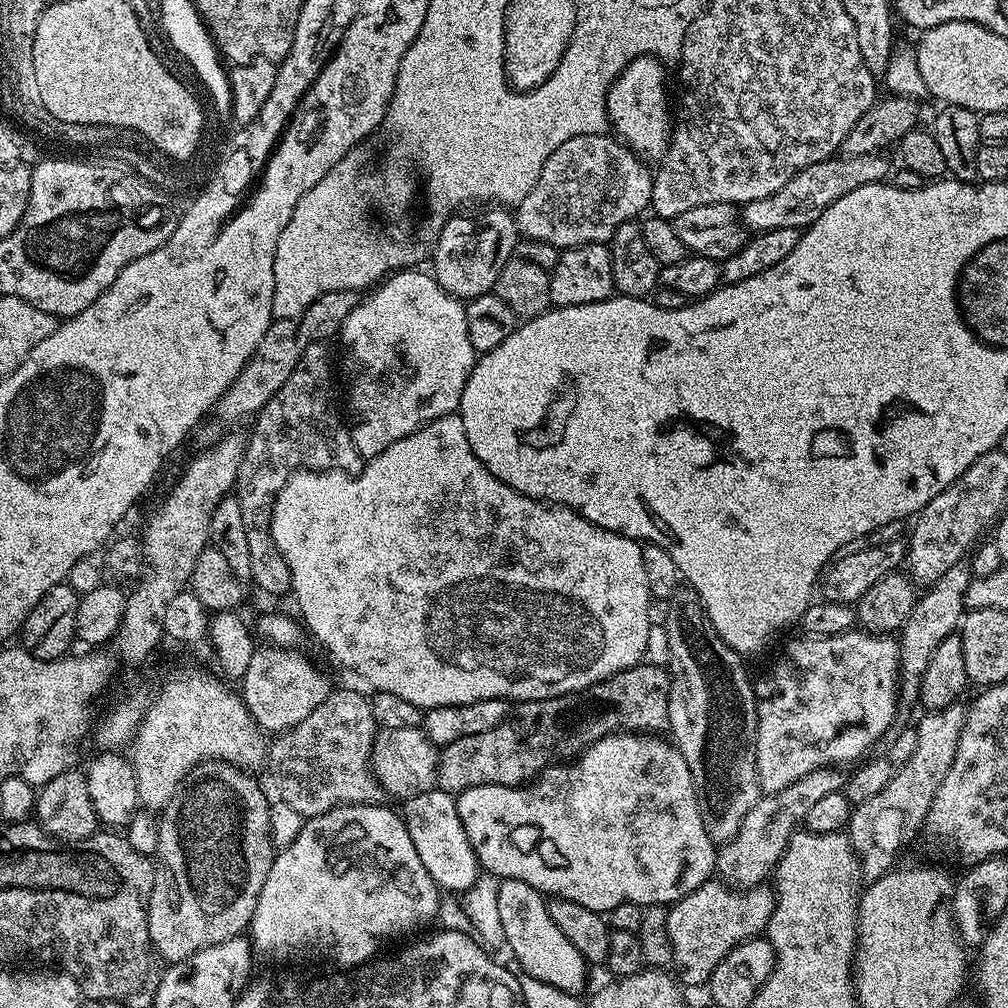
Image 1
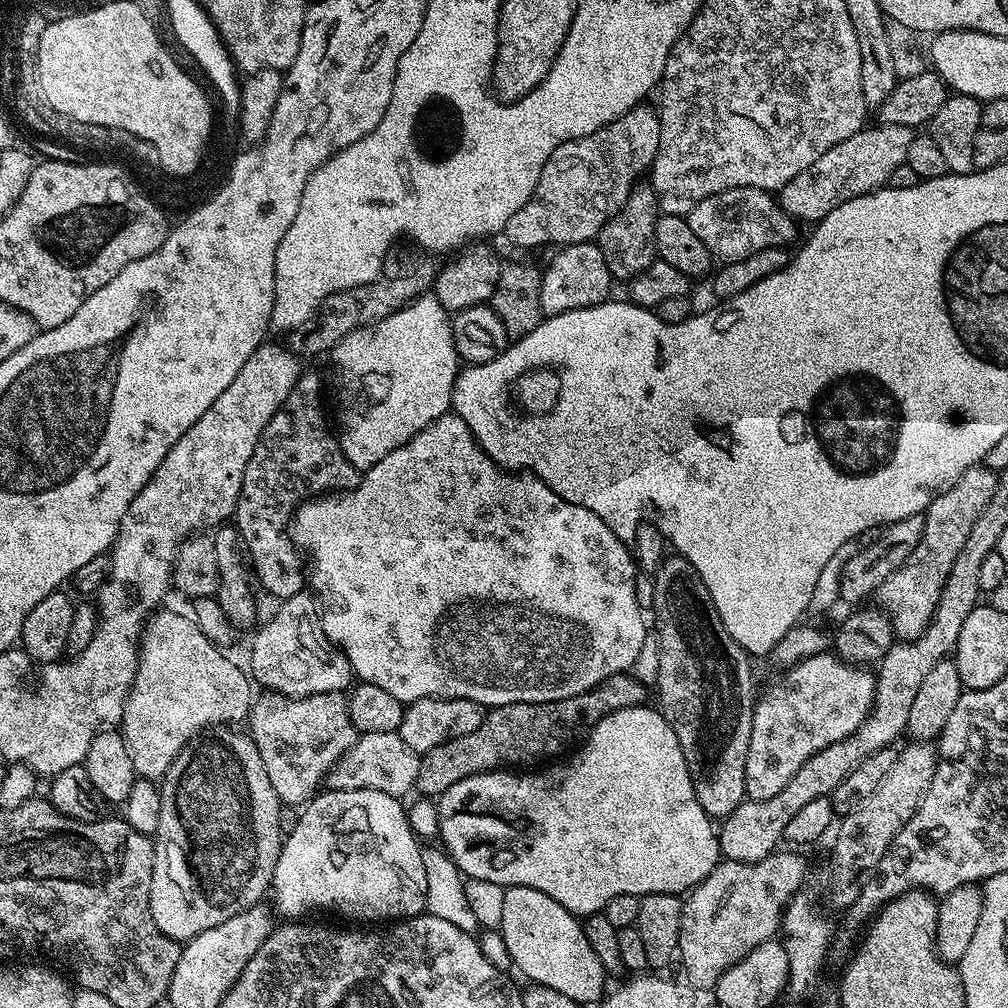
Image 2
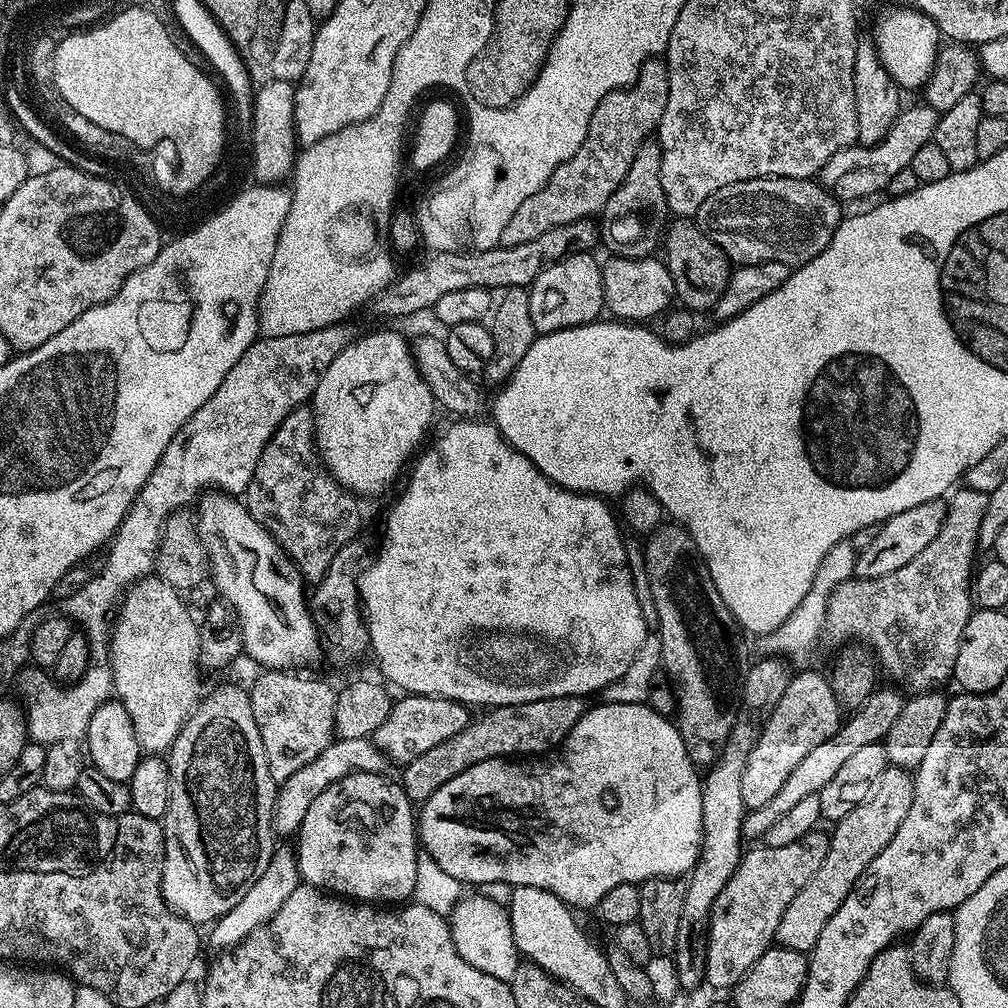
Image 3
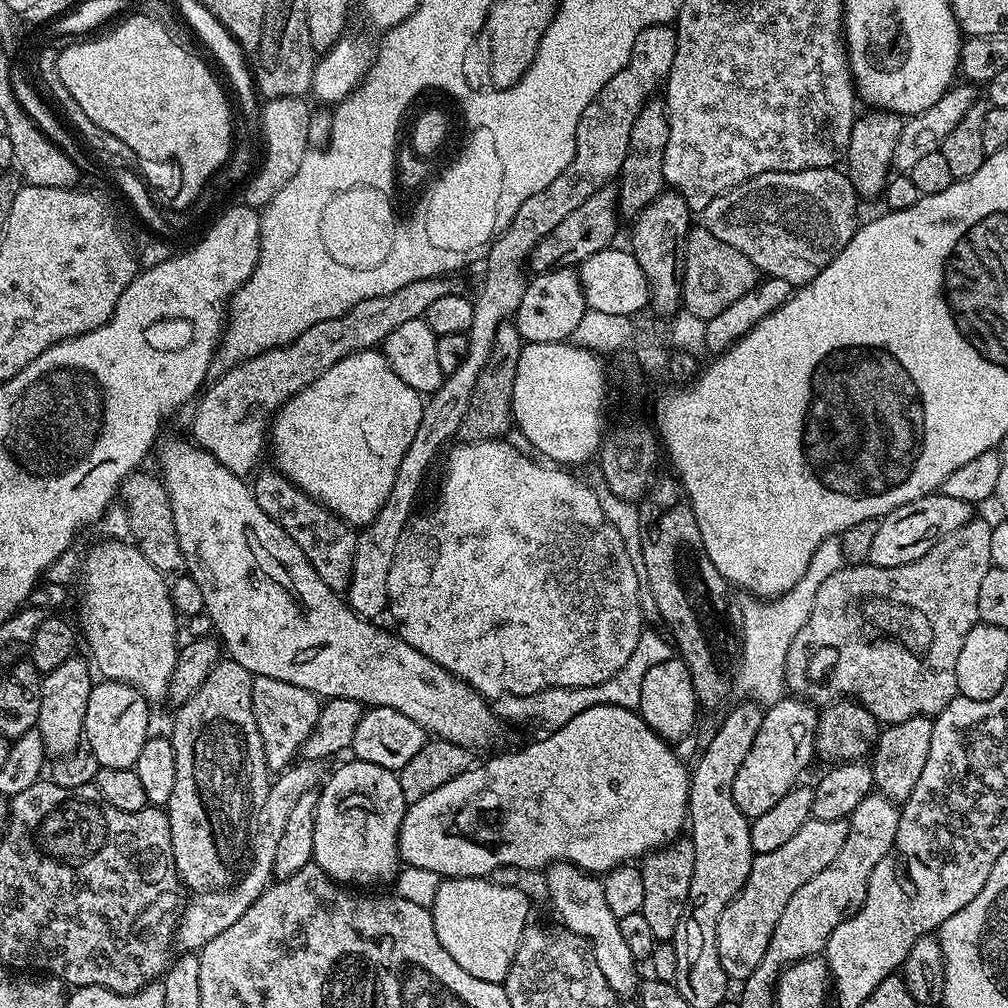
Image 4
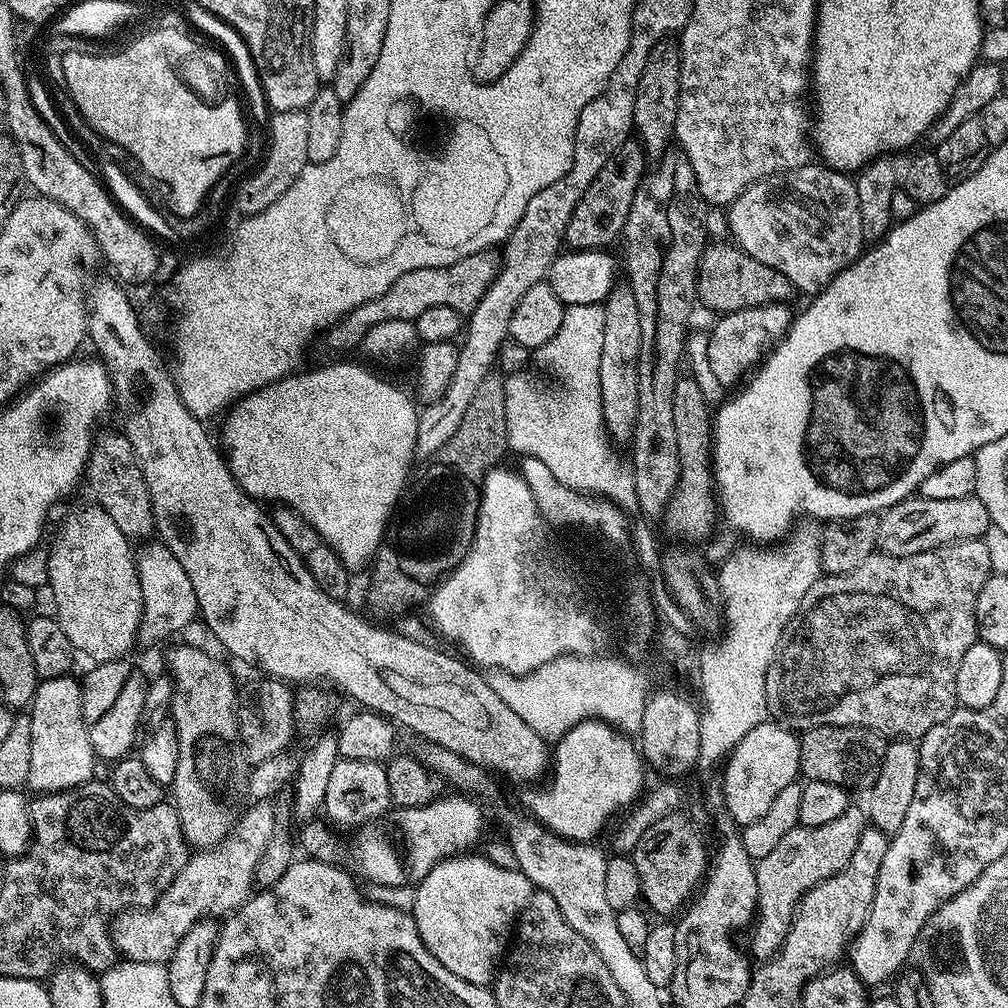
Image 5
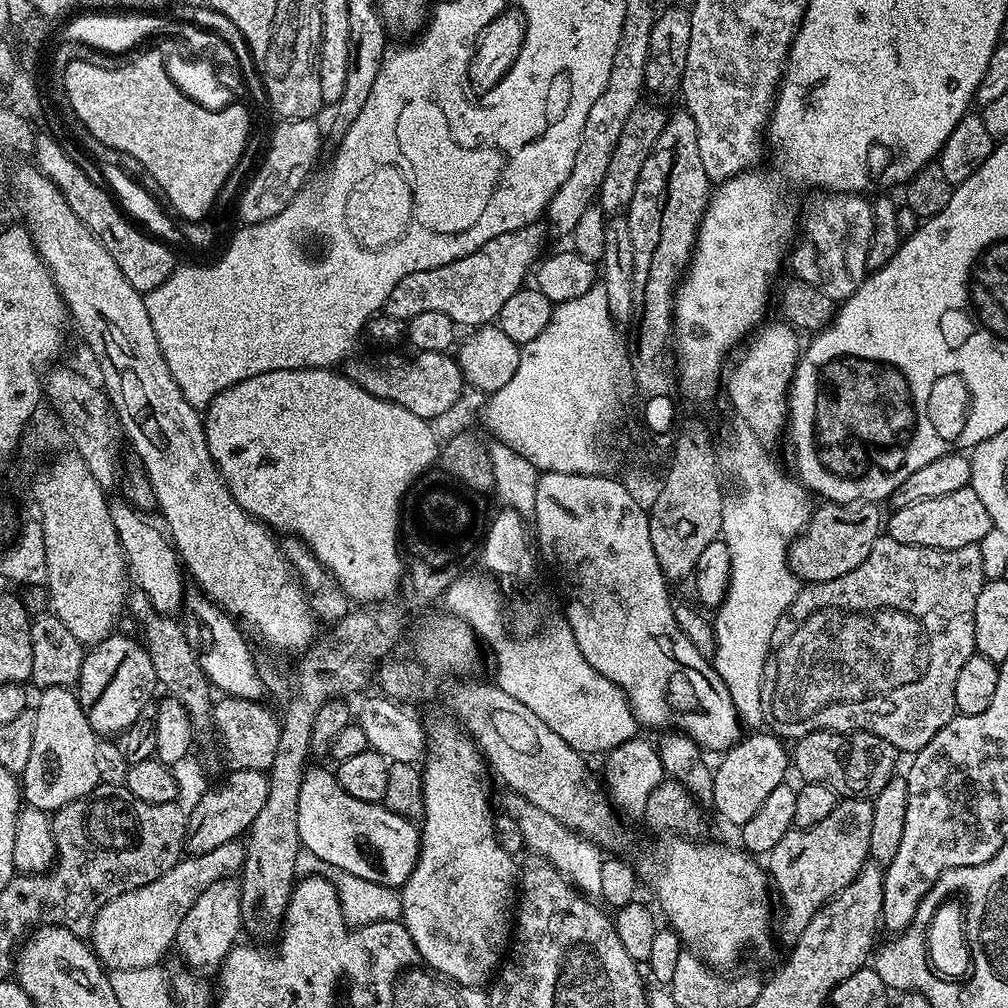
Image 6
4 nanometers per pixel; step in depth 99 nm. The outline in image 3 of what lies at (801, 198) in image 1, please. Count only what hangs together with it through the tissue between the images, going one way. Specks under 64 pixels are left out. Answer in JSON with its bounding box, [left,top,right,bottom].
[818,102,940,202]

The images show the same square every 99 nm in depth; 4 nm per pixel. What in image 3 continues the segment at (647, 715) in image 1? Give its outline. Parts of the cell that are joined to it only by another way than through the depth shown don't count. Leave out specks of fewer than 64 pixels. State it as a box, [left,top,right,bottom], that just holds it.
[402,696,586,802]

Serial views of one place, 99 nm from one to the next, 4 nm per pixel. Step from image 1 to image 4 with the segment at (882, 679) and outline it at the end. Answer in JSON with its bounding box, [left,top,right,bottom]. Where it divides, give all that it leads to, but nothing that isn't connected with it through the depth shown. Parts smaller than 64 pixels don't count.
[734,698,817,816]

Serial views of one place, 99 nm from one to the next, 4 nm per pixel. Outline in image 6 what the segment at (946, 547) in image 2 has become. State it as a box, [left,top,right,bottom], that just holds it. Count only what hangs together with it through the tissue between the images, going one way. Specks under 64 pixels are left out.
[764,534,985,754]

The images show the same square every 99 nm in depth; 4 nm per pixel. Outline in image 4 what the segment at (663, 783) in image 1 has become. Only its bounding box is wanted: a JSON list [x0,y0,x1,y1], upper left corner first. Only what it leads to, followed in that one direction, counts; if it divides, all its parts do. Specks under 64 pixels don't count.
[396,704,689,877]

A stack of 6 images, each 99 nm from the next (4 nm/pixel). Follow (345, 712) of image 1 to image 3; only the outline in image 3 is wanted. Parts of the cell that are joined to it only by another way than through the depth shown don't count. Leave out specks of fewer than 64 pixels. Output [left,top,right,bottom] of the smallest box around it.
[248,670,337,782]

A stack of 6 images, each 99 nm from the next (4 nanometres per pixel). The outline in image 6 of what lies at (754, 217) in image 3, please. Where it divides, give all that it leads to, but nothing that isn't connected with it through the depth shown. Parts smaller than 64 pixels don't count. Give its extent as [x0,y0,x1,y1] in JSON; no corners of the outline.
[790,190,874,302]

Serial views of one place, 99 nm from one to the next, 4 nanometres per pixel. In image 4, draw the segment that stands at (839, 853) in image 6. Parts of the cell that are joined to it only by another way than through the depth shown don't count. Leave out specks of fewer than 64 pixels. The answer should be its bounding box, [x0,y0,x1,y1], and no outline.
[716,819,847,982]

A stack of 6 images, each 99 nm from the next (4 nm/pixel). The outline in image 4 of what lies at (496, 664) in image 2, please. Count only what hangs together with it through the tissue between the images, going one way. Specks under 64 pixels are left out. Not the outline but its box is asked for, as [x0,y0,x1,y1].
[387,438,646,698]

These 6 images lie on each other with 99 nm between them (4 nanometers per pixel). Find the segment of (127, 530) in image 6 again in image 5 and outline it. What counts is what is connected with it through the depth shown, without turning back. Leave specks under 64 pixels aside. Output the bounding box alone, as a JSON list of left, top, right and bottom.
[136,542,199,649]

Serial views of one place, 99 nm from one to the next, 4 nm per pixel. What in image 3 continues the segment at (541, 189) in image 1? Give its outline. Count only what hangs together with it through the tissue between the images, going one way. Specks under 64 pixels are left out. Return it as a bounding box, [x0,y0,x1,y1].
[500,58,669,248]

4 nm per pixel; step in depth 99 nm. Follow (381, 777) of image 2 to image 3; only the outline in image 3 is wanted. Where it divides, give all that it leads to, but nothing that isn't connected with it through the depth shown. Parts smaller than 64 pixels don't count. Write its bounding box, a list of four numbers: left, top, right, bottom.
[274,739,386,837]

